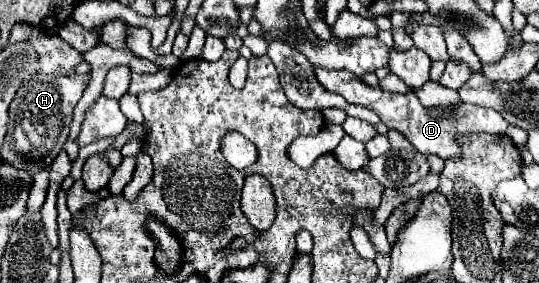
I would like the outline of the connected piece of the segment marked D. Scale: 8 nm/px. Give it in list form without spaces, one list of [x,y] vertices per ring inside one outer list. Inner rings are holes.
[[[315,69],[315,73],[317,73],[317,81],[327,91],[343,95],[347,103],[361,105],[375,111],[389,129],[399,129],[399,133],[403,133],[413,143],[413,147],[423,155],[437,155],[441,159],[447,159],[459,153],[459,143],[453,137],[455,133],[479,133],[479,131],[505,133],[507,131],[507,121],[503,121],[503,117],[491,109],[483,109],[483,107],[467,105],[467,103],[461,103],[455,109],[425,109],[413,91],[405,95],[389,93],[389,91],[383,91],[381,87],[369,87],[359,77],[345,71]]]

